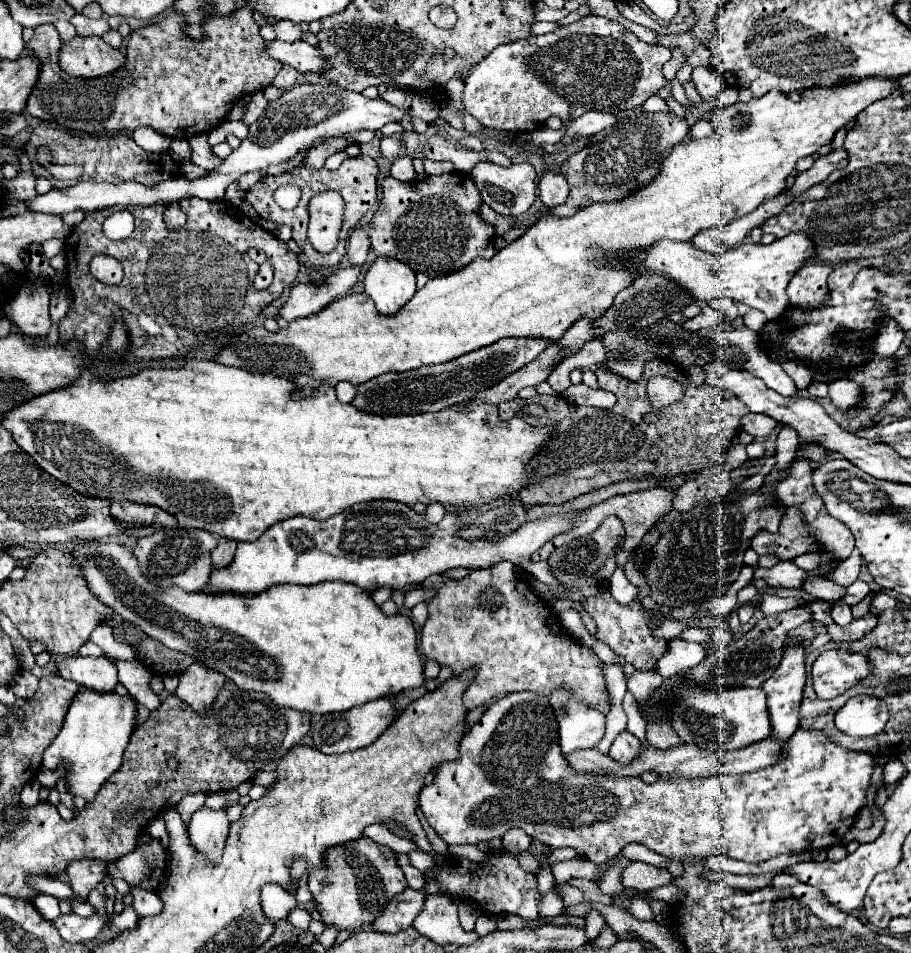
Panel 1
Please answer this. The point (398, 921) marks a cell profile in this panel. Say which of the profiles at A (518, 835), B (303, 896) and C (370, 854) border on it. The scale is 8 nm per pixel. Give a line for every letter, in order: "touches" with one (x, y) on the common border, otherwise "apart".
A: apart
B: apart
C: touches (387, 903)

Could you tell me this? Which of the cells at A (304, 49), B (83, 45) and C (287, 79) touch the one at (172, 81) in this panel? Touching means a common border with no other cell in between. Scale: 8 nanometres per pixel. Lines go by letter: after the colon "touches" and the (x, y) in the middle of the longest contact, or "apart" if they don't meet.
A: touches (270, 56)
B: touches (82, 76)
C: touches (276, 74)

